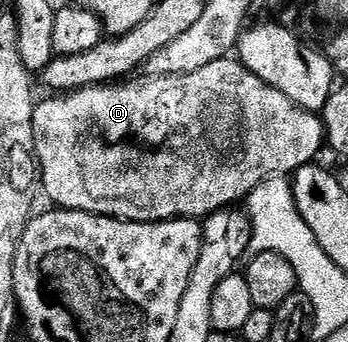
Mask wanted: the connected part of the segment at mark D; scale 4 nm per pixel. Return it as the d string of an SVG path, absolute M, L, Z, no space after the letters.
M224 56L213 60L213 64L205 64L205 68L197 68L197 72L189 72L188 74L164 74L162 76L142 76L136 82L131 80L123 80L118 84L104 84L102 86L87 86L83 90L72 90L70 92L60 93L58 96L47 96L47 98L38 103L33 112L33 136L35 137L35 160L39 163L39 173L41 175L41 190L44 195L48 194L52 198L56 207L65 210L84 210L90 214L104 214L110 218L124 218L126 222L164 222L170 218L193 218L196 220L206 219L208 214L215 214L218 210L234 207L236 204L242 203L247 196L254 192L255 189L263 182L271 177L279 175L291 176L295 171L301 169L302 166L312 165L316 161L315 158L319 154L319 149L324 149L325 135L323 133L323 120L318 113L310 110L303 110L297 104L293 104L293 100L289 100L289 96L285 96L281 92L277 92L277 88L273 88L269 84L265 84L265 80L261 80L257 76L253 76L253 72L249 72L243 67L242 62L231 56Z

